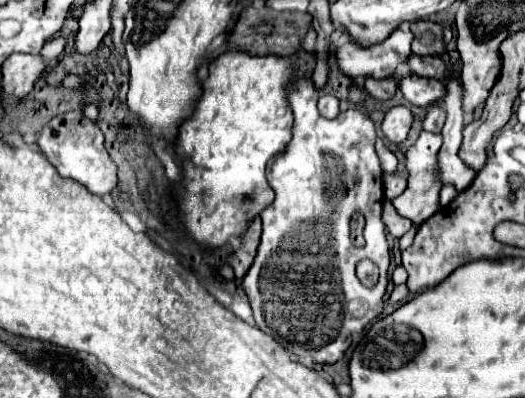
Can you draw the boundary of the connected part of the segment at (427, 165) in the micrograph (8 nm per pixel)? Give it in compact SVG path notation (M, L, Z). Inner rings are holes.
M423 133L419 135L417 143L407 151L407 171L409 171L409 185L407 189L393 199L393 205L401 217L407 217L413 227L419 227L425 219L429 219L435 211L439 211L439 189L441 183L437 179L437 153L441 147L441 135Z

